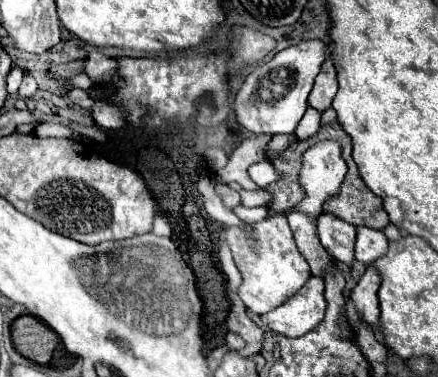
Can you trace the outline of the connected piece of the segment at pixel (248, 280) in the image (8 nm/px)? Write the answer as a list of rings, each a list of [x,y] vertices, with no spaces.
[[[274,213],[268,219],[264,219],[262,223],[256,223],[252,227],[260,241],[258,253],[248,247],[244,233],[238,231],[236,227],[226,229],[222,239],[228,243],[234,263],[236,263],[238,271],[242,273],[242,285],[240,285],[240,293],[238,293],[240,299],[252,313],[266,315],[268,311],[276,309],[286,299],[290,299],[306,283],[306,279],[310,277],[310,267],[306,267],[306,259],[302,259],[302,255],[298,255],[298,249],[294,247],[290,227],[286,223],[286,215]]]

